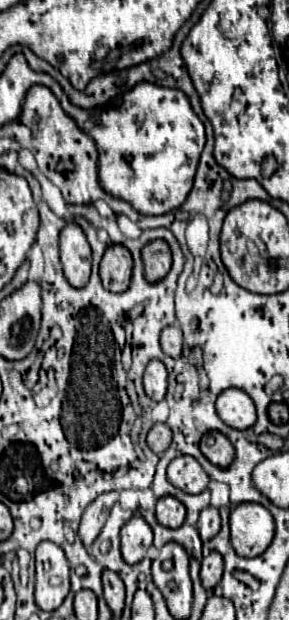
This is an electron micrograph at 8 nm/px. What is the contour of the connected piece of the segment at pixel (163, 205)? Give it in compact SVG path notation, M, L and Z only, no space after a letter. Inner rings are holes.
M139 82L129 94L123 94L121 106L107 106L99 112L97 126L89 130L99 150L99 182L105 192L129 202L141 214L167 214L177 210L193 188L199 156L205 146L205 126L191 108L185 92L163 88L151 82Z

